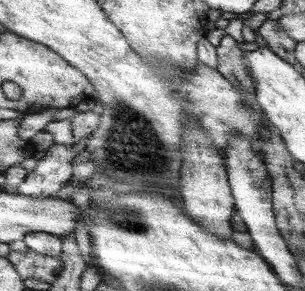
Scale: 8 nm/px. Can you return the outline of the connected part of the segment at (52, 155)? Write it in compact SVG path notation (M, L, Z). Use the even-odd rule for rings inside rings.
M53 144L46 151L46 157L28 172L21 185L19 194L31 197L53 198L71 179L71 160L75 157L73 145Z

